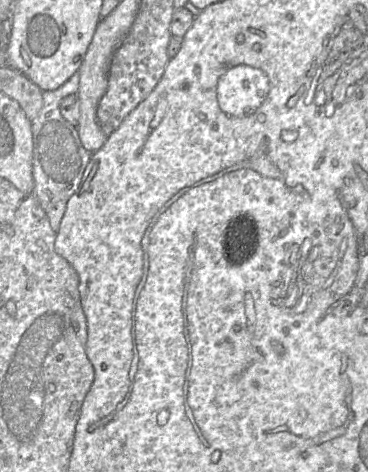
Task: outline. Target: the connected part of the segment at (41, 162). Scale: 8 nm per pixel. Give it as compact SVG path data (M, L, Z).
M77 70L58 89L44 91L43 106L38 116L31 121L33 136L32 175L34 180L34 196L45 211L50 226L58 233L67 202L77 190L90 160L91 154L82 145L78 130L71 125L60 112L61 100L76 94L79 88L79 71Z

